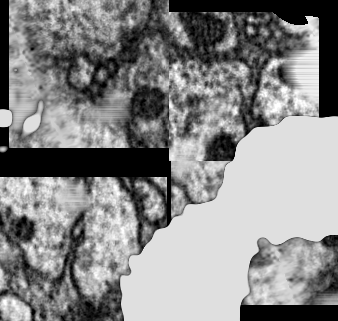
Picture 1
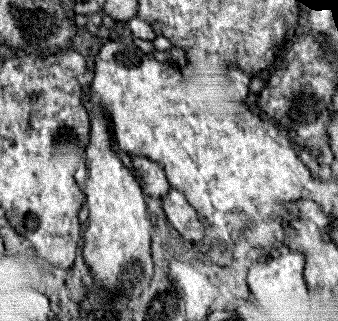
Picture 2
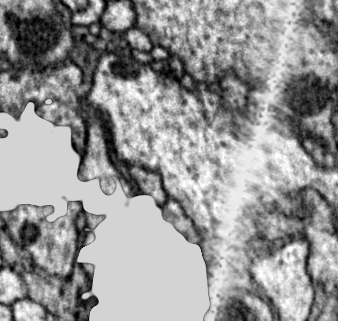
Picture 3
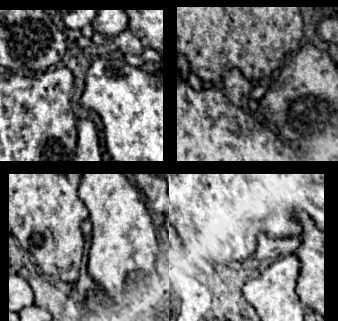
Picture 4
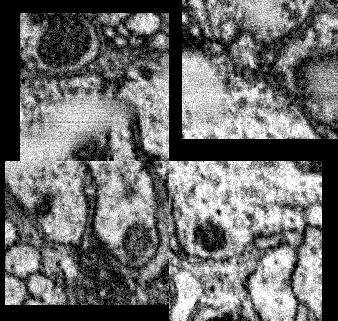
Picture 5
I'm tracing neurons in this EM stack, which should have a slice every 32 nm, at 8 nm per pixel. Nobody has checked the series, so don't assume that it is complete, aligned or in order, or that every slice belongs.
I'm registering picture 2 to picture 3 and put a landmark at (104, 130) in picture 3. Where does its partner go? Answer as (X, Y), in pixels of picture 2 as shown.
(107, 119)

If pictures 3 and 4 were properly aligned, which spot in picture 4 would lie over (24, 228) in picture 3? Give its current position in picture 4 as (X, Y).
(29, 234)

